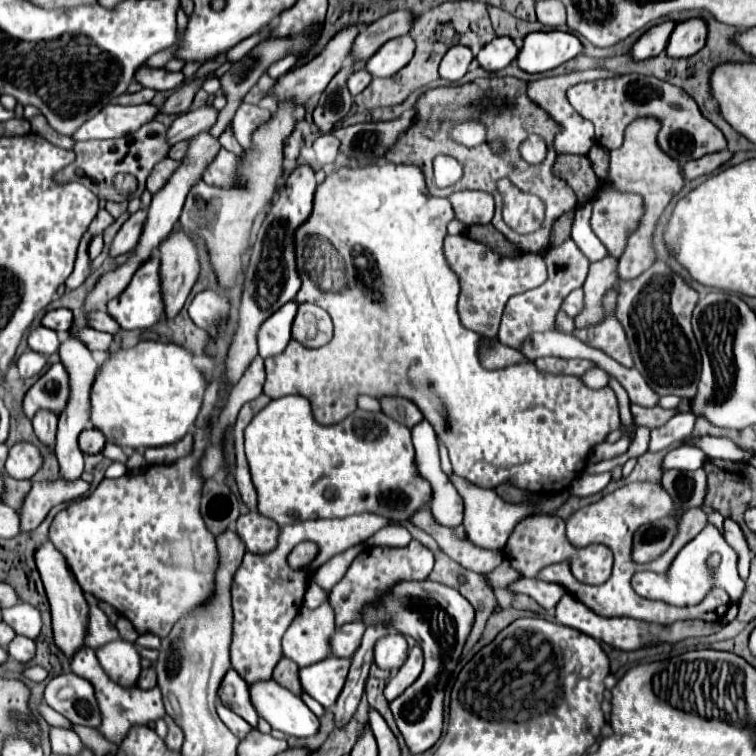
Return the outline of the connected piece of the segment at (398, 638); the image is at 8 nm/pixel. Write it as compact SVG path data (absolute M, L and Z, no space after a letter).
M392 631L376 643L376 665L386 671L396 671L404 665L408 655L408 643L404 635Z

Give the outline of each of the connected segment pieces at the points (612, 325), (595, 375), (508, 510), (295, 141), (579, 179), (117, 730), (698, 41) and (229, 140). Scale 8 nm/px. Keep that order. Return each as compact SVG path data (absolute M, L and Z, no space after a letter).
M610 315L606 321L592 325L588 329L578 329L572 335L578 337L582 343L604 351L606 355L610 355L612 359L616 359L624 367L632 367L632 357L630 357L624 329L614 315Z
M590 369L584 377L582 377L582 381L588 385L588 387L592 387L592 389L602 389L602 387L608 387L608 381L610 381L610 375L606 373L606 371L602 371L602 369Z
M450 475L450 481L452 485L458 489L462 501L464 501L464 518L463 525L464 531L466 531L466 537L472 545L476 547L482 547L482 549L504 549L504 545L510 536L510 533L513 531L516 524L526 518L529 515L532 515L532 509L534 508L535 503L520 503L510 504L504 503L494 489L484 489L484 487L478 487L470 481L464 481L460 479L458 475Z
M296 129L286 141L286 149L284 149L284 157L286 159L298 159L298 155L300 155L300 141L302 141L302 135L300 135L300 129Z
M558 155L554 163L554 175L574 189L578 205L590 201L598 189L598 177L592 171L592 163L582 155Z
M84 647L80 649L72 663L72 673L88 679L94 689L96 689L96 697L100 701L100 711L102 711L102 725L98 727L98 731L112 743L120 745L122 739L126 737L126 733L134 727L134 725L148 725L152 721L158 721L164 717L164 705L162 705L162 695L160 695L160 689L154 687L150 691L144 691L140 687L132 687L132 689L124 689L120 687L118 683L114 683L106 671L102 671L102 665L98 663L98 657L96 657L96 651L90 649L90 647Z
M702 17L682 21L672 31L666 53L670 57L690 57L704 47L706 33L708 33L708 27Z
M232 127L226 128L222 135L219 137L219 142L221 146L228 151L233 152L236 155L241 155L243 148L240 146L240 144L236 141L236 138L234 137L234 132Z

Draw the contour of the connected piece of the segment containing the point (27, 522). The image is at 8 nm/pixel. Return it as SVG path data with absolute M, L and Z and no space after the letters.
M78 479L74 483L70 481L44 481L44 483L34 483L32 491L28 493L24 507L20 511L20 523L22 531L32 531L36 529L48 511L64 501L72 501L82 497L90 489L90 483L84 479Z

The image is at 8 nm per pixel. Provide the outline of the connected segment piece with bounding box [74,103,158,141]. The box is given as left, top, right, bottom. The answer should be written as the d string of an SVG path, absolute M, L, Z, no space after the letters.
M147 103L147 107L106 105L96 117L88 119L76 133L76 141L88 139L116 139L128 135L130 131L138 131L142 123L148 123L156 117L158 107Z

